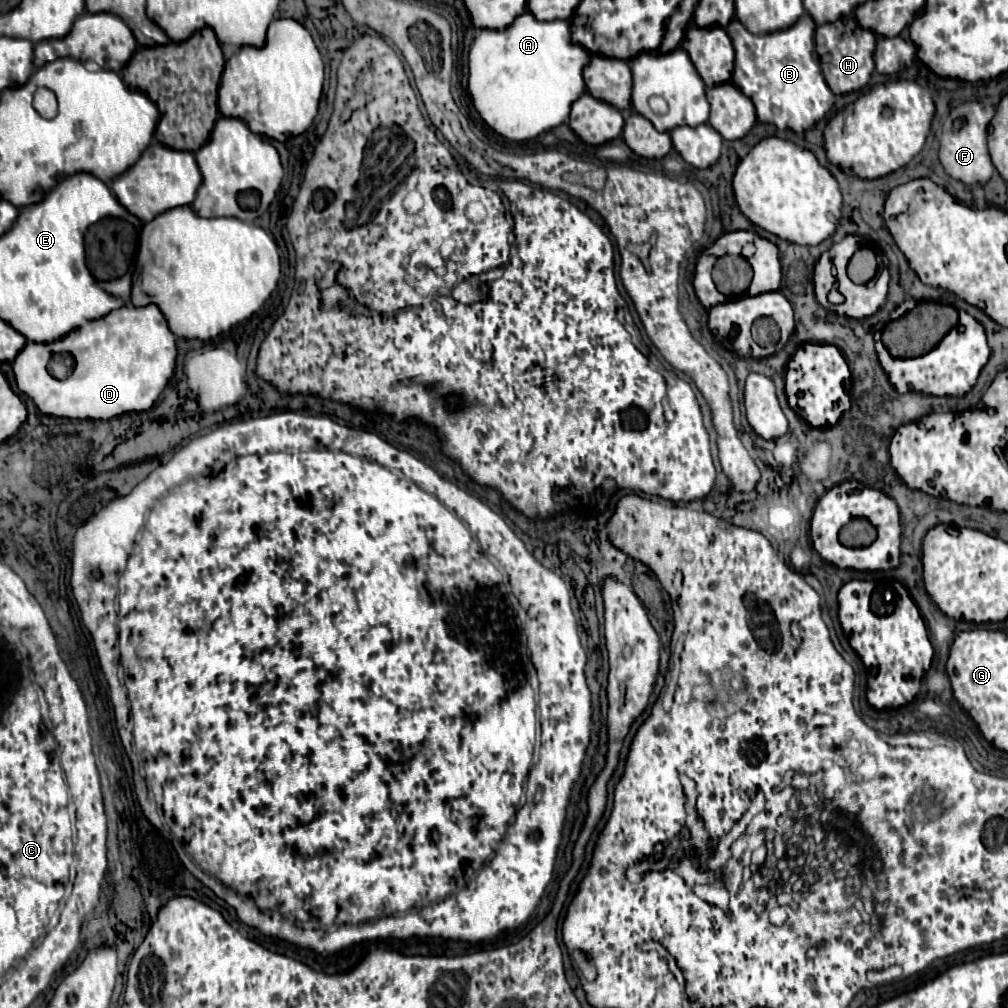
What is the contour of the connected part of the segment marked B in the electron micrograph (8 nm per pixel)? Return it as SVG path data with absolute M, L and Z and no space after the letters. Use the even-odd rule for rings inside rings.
M803 14L791 28L785 30L777 30L771 34L763 34L763 36L755 36L751 34L737 18L731 20L731 24L727 26L727 34L731 36L733 48L735 48L735 70L733 70L733 78L731 82L745 94L751 98L755 110L757 110L757 118L759 122L765 124L775 124L779 130L793 130L793 132L803 132L809 130L811 126L815 126L833 106L835 102L835 94L829 90L821 66L815 60L815 22L811 20L809 14Z

